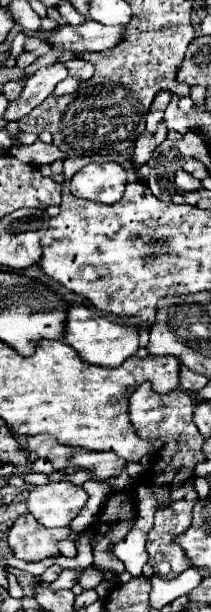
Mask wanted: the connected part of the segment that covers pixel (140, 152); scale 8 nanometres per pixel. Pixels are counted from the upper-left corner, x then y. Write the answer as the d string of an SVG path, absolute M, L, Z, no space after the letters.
M165 122L157 124L157 132L149 134L143 132L137 140L135 140L135 152L133 152L133 164L141 166L151 158L151 152L157 148L157 144L161 144L167 138L167 126Z

